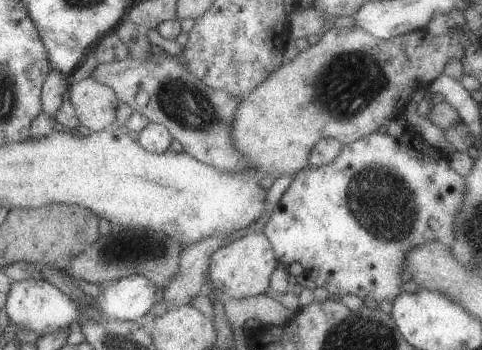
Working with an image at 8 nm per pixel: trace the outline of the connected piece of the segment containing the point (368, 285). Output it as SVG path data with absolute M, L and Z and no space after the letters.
M407 126L404 132L397 138L387 132L371 132L369 135L356 139L353 143L342 144L340 152L333 161L319 167L307 165L295 174L287 189L282 193L279 201L274 205L272 214L262 227L261 231L267 236L269 243L273 246L276 260L287 267L291 263L300 263L303 276L309 277L316 287L324 287L329 295L357 295L359 299L371 297L379 303L383 299L391 302L401 293L404 285L401 275L404 271L405 256L411 248L420 246L425 241L441 241L443 245L449 246L453 243L453 221L460 210L462 199L466 192L464 177L457 174L449 166L449 158L446 154L425 142L419 132L411 126Z

